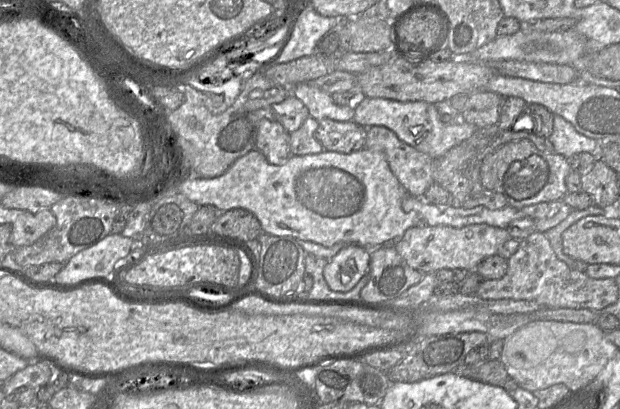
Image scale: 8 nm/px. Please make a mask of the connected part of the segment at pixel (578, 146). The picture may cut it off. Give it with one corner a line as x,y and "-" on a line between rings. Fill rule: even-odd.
554,115
554,129
549,140
554,146
554,152
567,159
581,152
592,153
597,159
600,156
599,142
578,132
570,122
559,115

